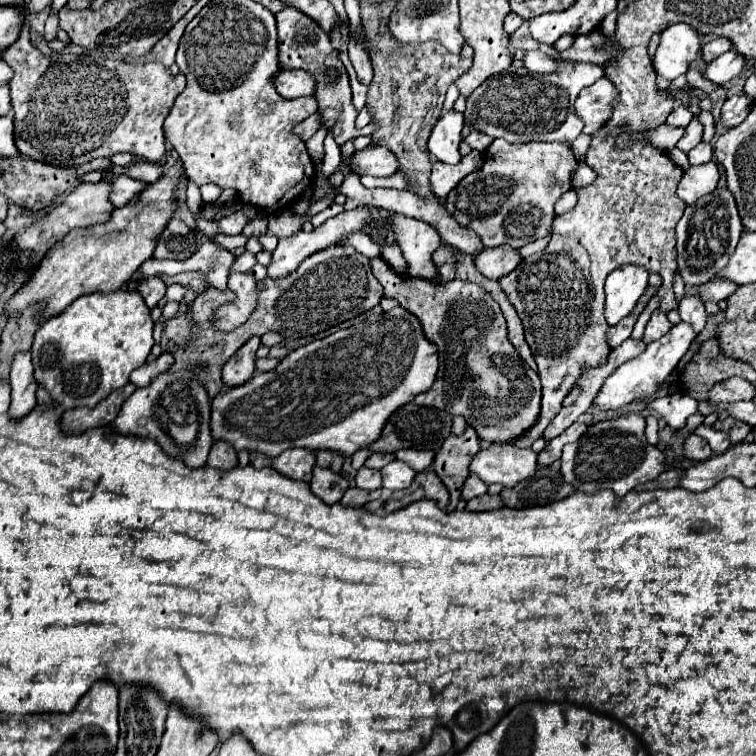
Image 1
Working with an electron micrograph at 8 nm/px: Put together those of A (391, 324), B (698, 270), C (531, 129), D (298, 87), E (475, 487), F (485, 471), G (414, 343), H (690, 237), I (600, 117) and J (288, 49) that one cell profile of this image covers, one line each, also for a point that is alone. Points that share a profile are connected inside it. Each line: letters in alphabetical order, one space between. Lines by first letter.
A G
B H
C
D
E
F
I
J

